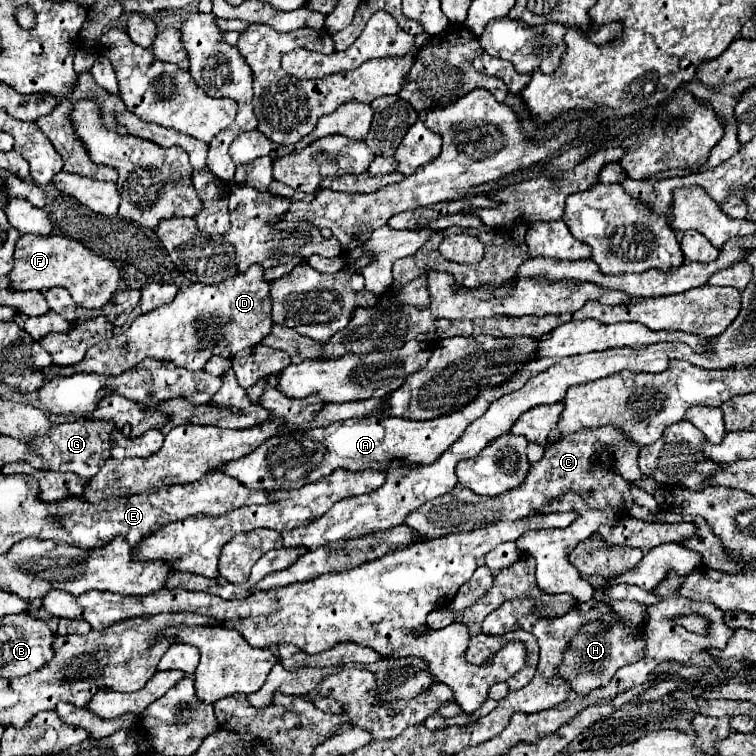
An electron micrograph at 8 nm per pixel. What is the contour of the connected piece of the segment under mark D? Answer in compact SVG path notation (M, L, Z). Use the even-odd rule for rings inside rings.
M258 264L248 268L248 272L220 284L184 286L178 290L176 298L170 304L138 316L126 332L88 348L82 362L74 366L44 368L44 380L76 372L118 376L120 372L136 368L136 364L140 364L144 358L174 362L176 366L190 372L200 372L212 356L232 358L236 356L236 352L252 348L266 338L272 328L268 288L270 282L264 280L264 268ZM210 340L214 342L210 344Z

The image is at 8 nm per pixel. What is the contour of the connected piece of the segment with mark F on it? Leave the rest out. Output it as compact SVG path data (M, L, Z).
M24 234L14 252L14 268L10 272L10 288L16 290L40 290L62 286L70 292L74 302L82 308L102 308L118 290L120 270L112 260L96 256L80 242L66 236L32 236Z

